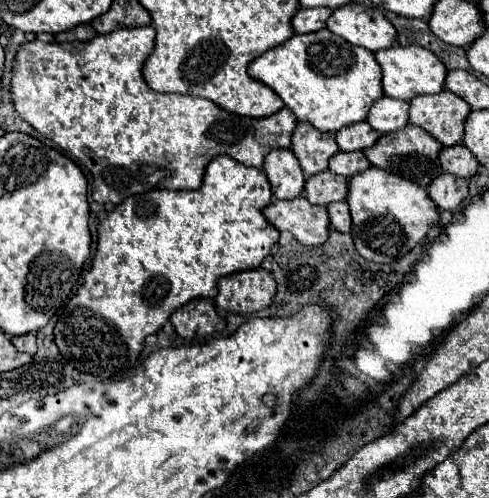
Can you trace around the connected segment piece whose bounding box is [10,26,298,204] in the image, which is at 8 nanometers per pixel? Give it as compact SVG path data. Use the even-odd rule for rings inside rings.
M142 26L142 28L120 28L116 32L110 34L100 34L98 38L92 38L90 42L72 42L72 44L44 44L40 40L22 44L14 62L14 76L12 76L12 86L10 86L10 94L12 94L12 102L16 112L30 122L42 136L50 138L54 144L58 144L64 152L68 152L72 156L72 160L76 160L78 164L84 164L84 168L92 174L92 198L96 202L106 202L110 200L112 204L120 204L124 198L134 196L134 194L142 194L148 190L158 190L158 188L166 188L166 190L198 190L202 186L202 176L206 172L208 162L214 156L226 154L234 160L238 160L244 166L254 166L254 168L262 168L264 166L264 158L270 150L274 148L290 148L292 144L292 128L296 128L296 116L288 110L282 108L272 116L266 118L248 118L248 116L238 116L238 114L230 114L222 108L218 108L214 102L198 98L198 96L184 96L184 94L166 94L166 92L156 92L152 90L142 74L142 66L146 62L146 58L150 56L150 52L154 50L154 38L156 38L156 30L154 26Z

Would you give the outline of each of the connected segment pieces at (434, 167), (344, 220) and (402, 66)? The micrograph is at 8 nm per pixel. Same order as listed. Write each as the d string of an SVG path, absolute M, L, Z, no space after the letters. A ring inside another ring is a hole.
M408 124L398 132L380 136L376 146L364 150L364 154L372 162L372 166L382 168L382 170L386 170L390 174L396 174L396 176L400 176L404 180L416 182L420 186L428 186L432 182L432 178L442 174L442 166L440 166L440 160L438 160L442 148L444 146L440 142L436 142L436 138L432 138L424 128Z
M342 200L342 202L332 202L332 204L328 204L328 214L330 214L330 224L332 224L334 230L344 232L344 234L350 232L352 220L350 220L348 204L346 204L344 200Z
M410 44L410 46L392 46L386 50L378 50L376 62L382 68L382 86L384 94L398 100L412 100L420 94L438 94L446 88L446 66L440 62L440 58L422 46Z

